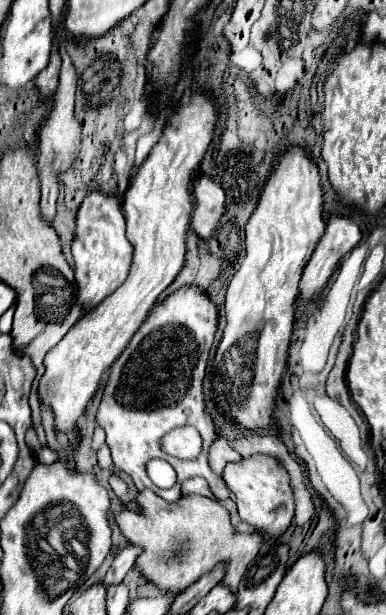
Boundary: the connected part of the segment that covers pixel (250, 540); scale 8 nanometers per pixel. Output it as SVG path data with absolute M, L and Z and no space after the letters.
M144 490L138 492L138 504L142 506L140 514L124 510L116 516L116 522L130 544L144 548L136 566L142 568L148 580L166 592L178 594L192 586L202 574L210 572L218 562L226 562L224 584L236 592L248 562L260 550L260 534L236 534L226 508L222 508L218 500L204 496L180 496L176 502L166 502L152 490Z

